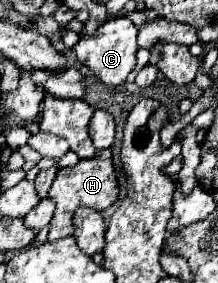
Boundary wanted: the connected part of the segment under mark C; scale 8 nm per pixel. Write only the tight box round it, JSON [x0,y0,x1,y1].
[72,17,138,85]

